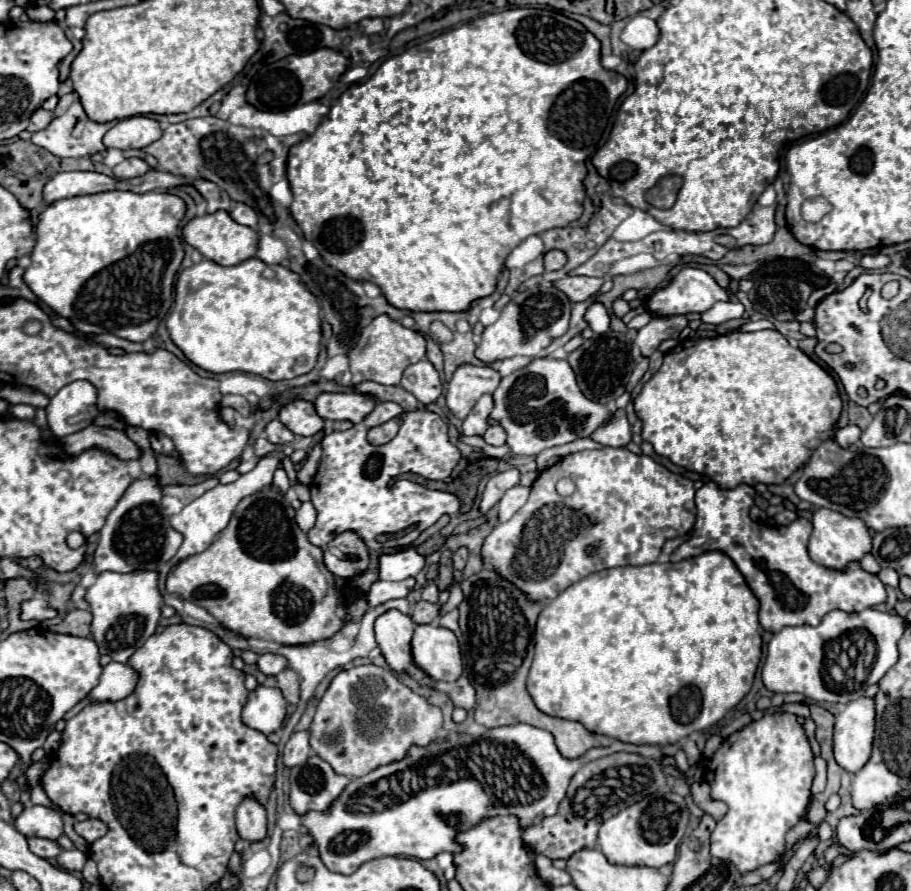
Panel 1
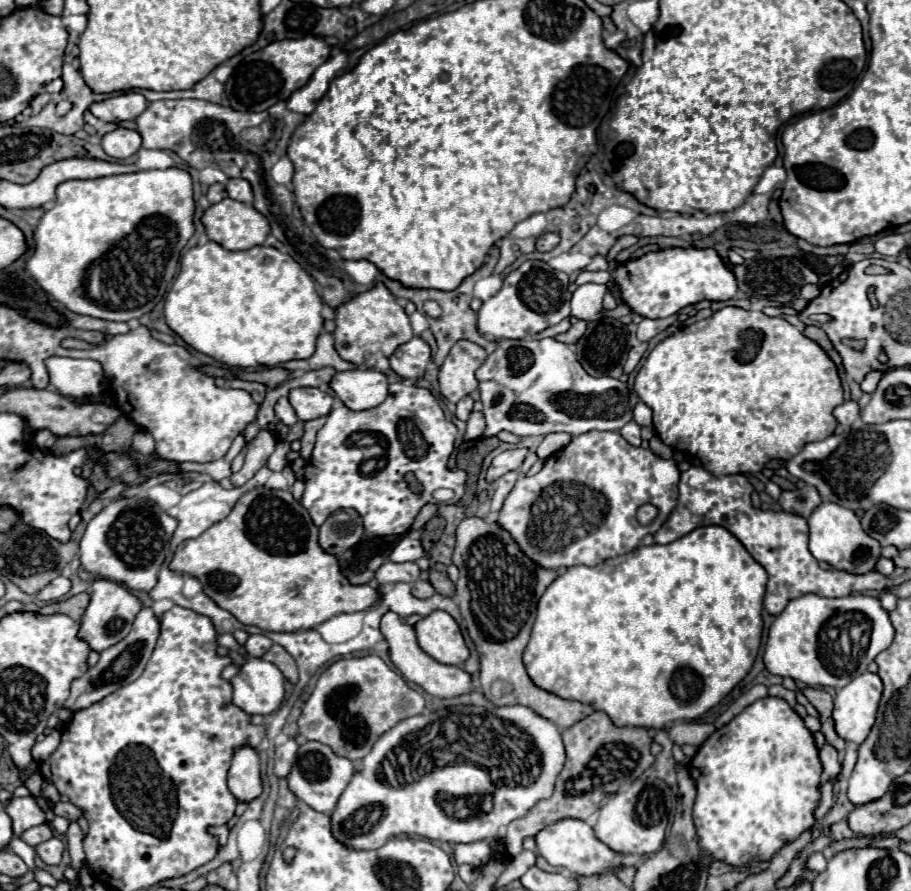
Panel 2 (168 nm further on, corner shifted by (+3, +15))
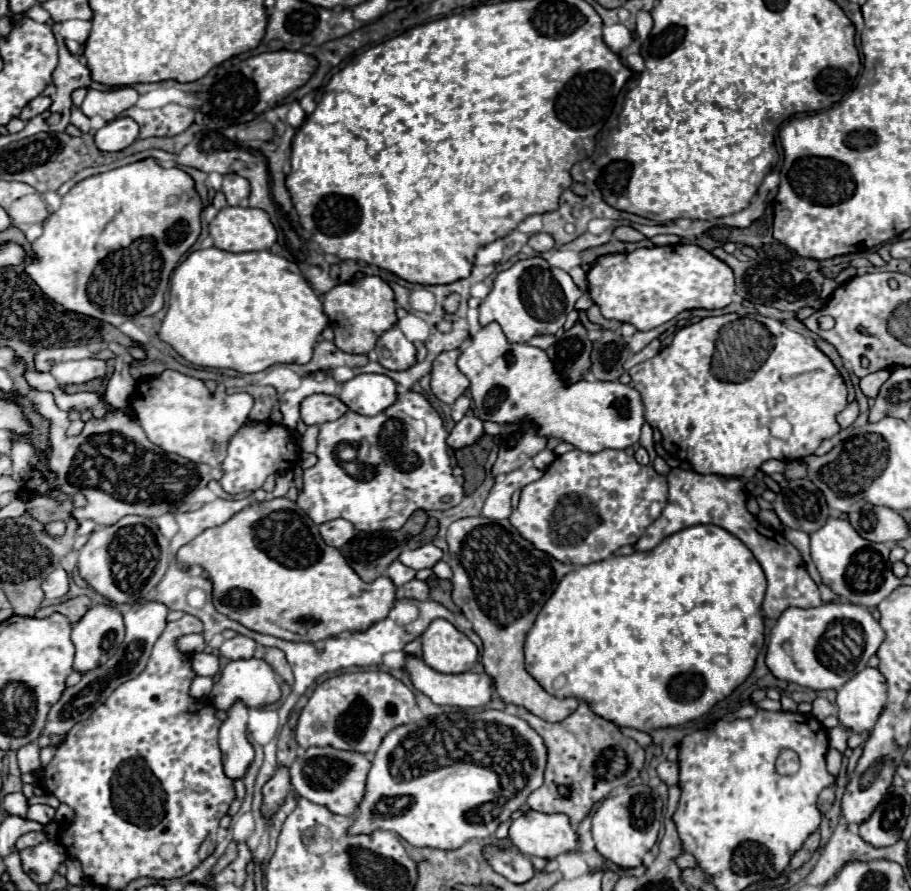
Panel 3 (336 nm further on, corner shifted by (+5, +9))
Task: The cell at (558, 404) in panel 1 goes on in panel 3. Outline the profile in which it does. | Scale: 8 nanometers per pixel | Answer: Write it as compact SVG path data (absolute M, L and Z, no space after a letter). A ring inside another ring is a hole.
M491 322L481 326L457 358L459 370L469 378L471 398L481 420L519 422L533 420L541 436L557 436L581 452L601 452L605 448L627 450L639 442L643 402L635 388L615 382L581 380L567 386L555 372L547 354L533 346L509 344L501 326Z

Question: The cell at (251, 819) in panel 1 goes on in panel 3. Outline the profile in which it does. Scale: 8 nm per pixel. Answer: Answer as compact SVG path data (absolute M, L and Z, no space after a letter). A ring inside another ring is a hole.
M233 702L227 710L227 718L219 728L219 748L223 752L223 768L229 778L243 778L247 766L253 760L253 746L245 734L247 728L247 706Z

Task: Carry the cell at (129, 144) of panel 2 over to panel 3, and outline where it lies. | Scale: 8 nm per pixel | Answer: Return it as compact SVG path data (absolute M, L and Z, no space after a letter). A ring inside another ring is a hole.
M121 116L107 122L101 130L95 132L95 144L103 152L117 152L127 148L139 138L139 126L133 118Z

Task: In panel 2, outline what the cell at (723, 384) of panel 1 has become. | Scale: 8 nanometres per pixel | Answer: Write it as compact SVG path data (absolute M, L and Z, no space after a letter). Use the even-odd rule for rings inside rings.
M727 306L723 310L716 311L711 318L695 322L691 326L685 326L685 328L677 330L675 334L671 334L669 338L665 338L661 344L657 344L651 350L651 354L647 356L647 360L641 366L641 370L637 372L637 376L635 376L635 392L653 410L653 428L657 432L657 436L661 438L661 442L671 446L671 448L685 450L685 452L697 456L701 460L703 468L707 472L711 472L713 476L755 474L773 458L791 460L795 454L799 454L803 450L803 446L807 442L825 440L827 436L833 434L833 430L837 426L837 420L833 418L833 408L843 404L843 388L841 388L841 380L839 380L839 374L837 374L837 366L823 352L823 348L819 344L815 344L813 340L803 336L803 332L799 332L795 326L791 326L783 318L769 318L763 312L743 310L743 308L737 308L737 306Z

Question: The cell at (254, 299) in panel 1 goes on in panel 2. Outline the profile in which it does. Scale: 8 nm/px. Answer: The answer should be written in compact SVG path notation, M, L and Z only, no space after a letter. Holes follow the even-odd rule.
M207 242L189 248L181 258L181 270L165 298L165 320L197 352L229 366L255 368L309 358L315 352L315 340L321 332L321 308L323 304L313 278L289 254L267 246L231 252L217 242Z

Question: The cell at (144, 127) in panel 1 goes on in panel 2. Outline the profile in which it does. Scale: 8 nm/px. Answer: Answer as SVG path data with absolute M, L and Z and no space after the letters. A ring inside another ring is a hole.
M125 92L119 96L113 96L105 102L97 102L91 106L91 114L97 116L103 122L127 122L127 120L135 120L137 116L141 116L141 112L145 112L145 96L139 92Z

